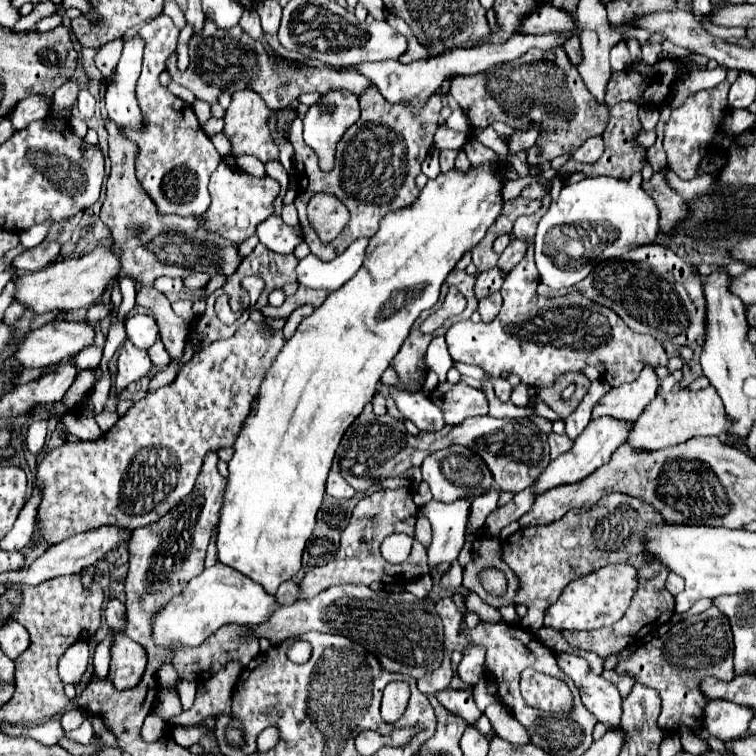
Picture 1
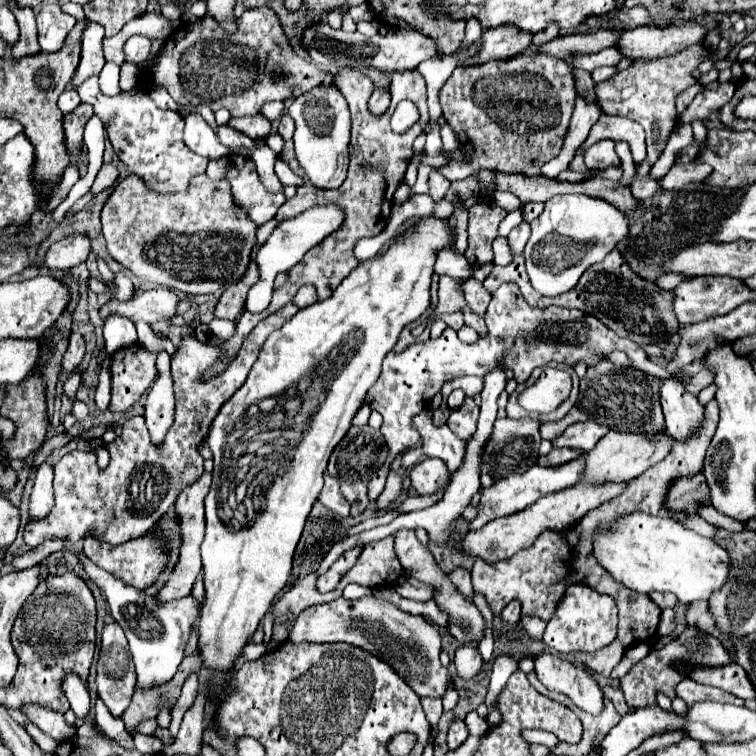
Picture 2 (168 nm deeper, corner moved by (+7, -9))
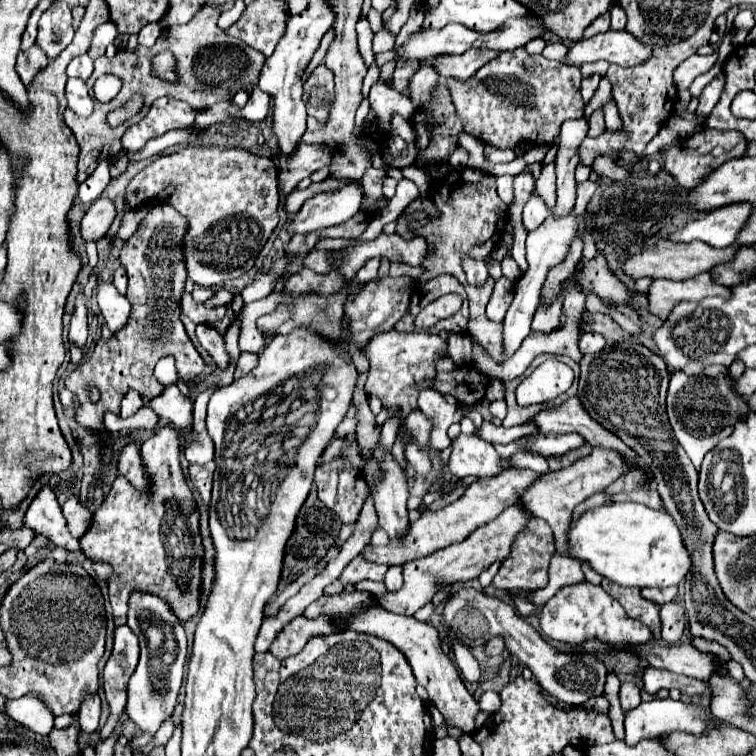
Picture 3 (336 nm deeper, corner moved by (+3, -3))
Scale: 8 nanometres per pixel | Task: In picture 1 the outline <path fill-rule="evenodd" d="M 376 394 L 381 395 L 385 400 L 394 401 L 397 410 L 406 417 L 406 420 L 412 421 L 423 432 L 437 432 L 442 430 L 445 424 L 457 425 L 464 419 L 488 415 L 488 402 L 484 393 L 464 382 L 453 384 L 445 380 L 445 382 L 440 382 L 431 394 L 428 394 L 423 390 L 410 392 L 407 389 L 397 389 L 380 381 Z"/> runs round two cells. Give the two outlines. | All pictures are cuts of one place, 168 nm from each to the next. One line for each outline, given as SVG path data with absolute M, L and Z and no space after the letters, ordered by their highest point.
M440 382L430 394L430 400L439 403L445 424L457 425L464 419L488 415L488 402L484 393L464 382Z
M382 381L378 382L376 394L385 400L392 400L406 420L412 421L420 431L437 432L445 426L444 415L439 403L430 400L430 394L422 391L410 392L410 390L397 389L387 386Z

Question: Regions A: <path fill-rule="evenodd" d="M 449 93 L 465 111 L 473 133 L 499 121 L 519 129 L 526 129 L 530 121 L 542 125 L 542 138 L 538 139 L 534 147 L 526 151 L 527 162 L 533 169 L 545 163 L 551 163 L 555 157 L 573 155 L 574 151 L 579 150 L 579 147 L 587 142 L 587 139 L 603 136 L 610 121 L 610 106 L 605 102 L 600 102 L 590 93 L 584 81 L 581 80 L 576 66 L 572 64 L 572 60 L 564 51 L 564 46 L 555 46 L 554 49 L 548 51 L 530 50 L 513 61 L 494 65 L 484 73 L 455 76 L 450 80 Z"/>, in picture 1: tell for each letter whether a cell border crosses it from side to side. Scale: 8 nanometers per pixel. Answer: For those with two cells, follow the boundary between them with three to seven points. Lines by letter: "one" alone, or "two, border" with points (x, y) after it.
A: one

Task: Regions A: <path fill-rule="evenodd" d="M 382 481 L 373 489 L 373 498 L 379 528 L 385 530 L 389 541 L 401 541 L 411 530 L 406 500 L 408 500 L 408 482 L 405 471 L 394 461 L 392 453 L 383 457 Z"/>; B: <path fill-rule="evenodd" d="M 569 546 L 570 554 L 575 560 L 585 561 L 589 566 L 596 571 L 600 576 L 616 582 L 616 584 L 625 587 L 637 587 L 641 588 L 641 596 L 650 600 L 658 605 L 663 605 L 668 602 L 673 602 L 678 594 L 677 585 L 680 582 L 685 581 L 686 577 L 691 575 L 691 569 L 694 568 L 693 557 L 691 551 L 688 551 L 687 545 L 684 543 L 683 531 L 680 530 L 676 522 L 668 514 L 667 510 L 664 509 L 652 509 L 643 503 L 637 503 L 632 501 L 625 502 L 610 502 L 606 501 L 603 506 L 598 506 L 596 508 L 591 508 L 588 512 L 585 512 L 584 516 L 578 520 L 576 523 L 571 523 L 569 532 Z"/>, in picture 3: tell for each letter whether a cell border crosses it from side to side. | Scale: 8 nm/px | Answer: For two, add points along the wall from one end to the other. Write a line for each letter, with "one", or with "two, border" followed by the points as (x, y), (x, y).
A: one
B: two, border (676, 586), (658, 587), (641, 588)

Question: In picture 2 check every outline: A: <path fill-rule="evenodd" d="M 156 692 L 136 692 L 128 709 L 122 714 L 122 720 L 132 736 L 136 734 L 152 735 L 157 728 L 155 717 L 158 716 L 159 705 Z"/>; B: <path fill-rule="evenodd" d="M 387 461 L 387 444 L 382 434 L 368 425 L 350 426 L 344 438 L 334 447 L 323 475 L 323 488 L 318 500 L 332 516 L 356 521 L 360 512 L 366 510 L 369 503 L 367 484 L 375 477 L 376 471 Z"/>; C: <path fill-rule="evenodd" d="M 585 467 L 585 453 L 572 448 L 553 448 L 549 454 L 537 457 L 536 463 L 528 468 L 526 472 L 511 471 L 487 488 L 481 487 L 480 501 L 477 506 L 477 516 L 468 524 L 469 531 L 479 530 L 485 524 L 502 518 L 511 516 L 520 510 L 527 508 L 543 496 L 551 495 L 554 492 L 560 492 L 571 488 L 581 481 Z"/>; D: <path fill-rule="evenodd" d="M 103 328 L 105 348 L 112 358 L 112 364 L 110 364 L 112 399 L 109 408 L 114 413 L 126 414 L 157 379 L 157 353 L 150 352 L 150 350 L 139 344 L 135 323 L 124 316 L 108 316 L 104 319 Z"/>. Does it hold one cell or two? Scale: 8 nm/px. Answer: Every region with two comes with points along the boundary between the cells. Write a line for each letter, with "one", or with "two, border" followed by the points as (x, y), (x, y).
A: two, border (154, 719), (144, 719), (129, 731)
B: two, border (327, 470), (340, 484), (342, 494), (350, 505), (348, 514), (350, 519)
C: two, border (583, 453), (575, 459), (554, 466), (542, 466), (536, 463)
D: two, border (138, 343), (121, 347), (110, 355)

